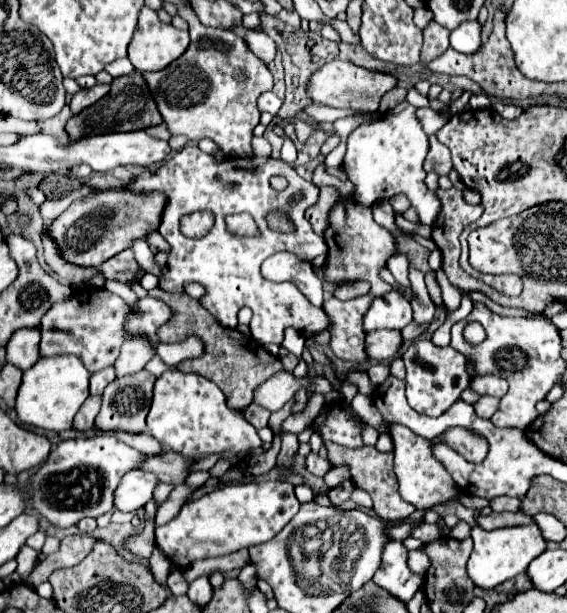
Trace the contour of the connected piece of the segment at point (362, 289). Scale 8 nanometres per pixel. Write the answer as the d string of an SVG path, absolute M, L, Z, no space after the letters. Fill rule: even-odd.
M355 281L351 285L337 285L335 289L335 297L337 299L353 299L353 297L359 297L359 295L365 295L369 293L369 283L363 283L363 281Z

